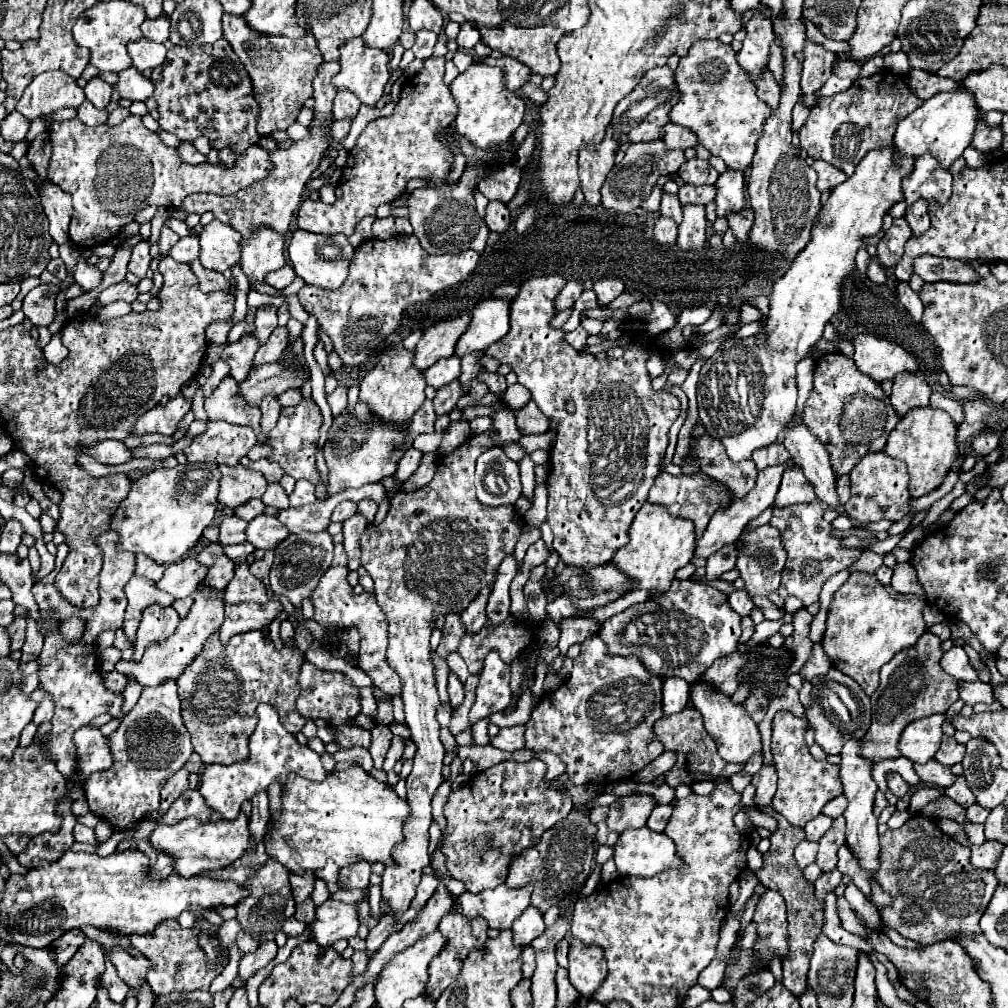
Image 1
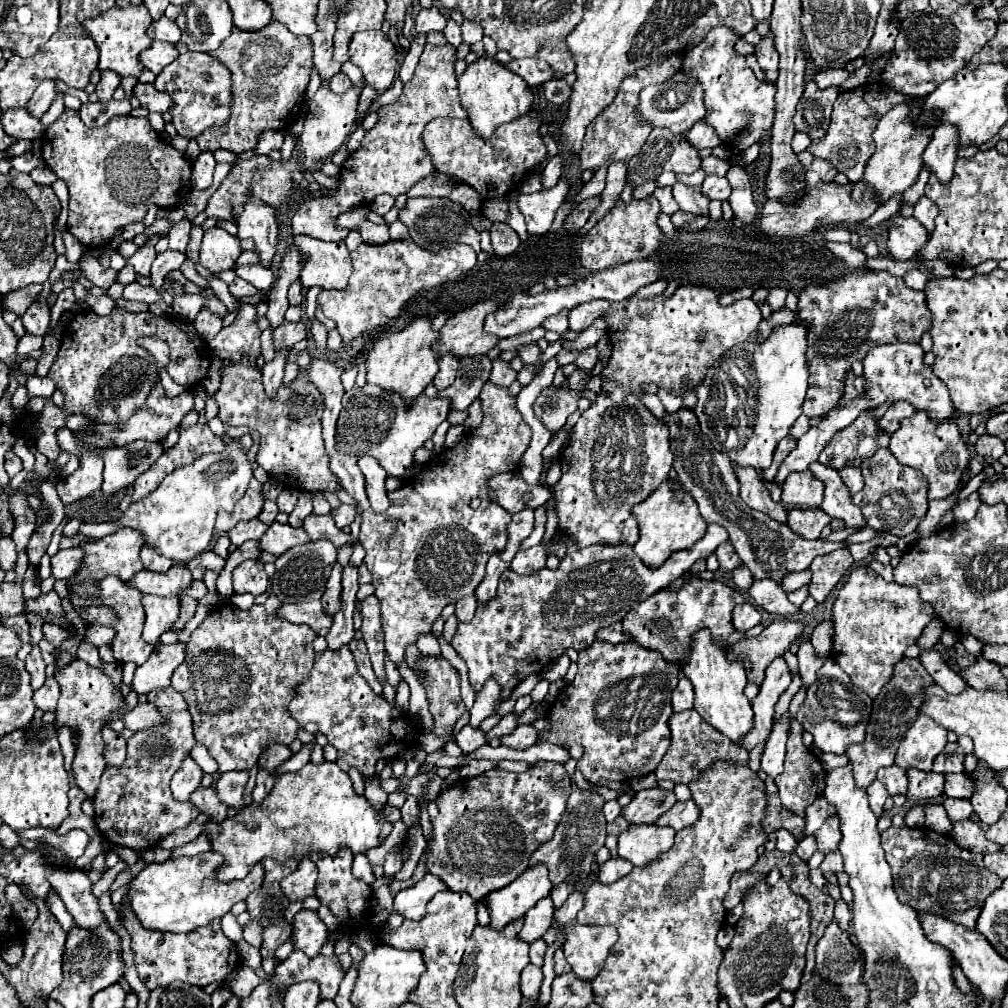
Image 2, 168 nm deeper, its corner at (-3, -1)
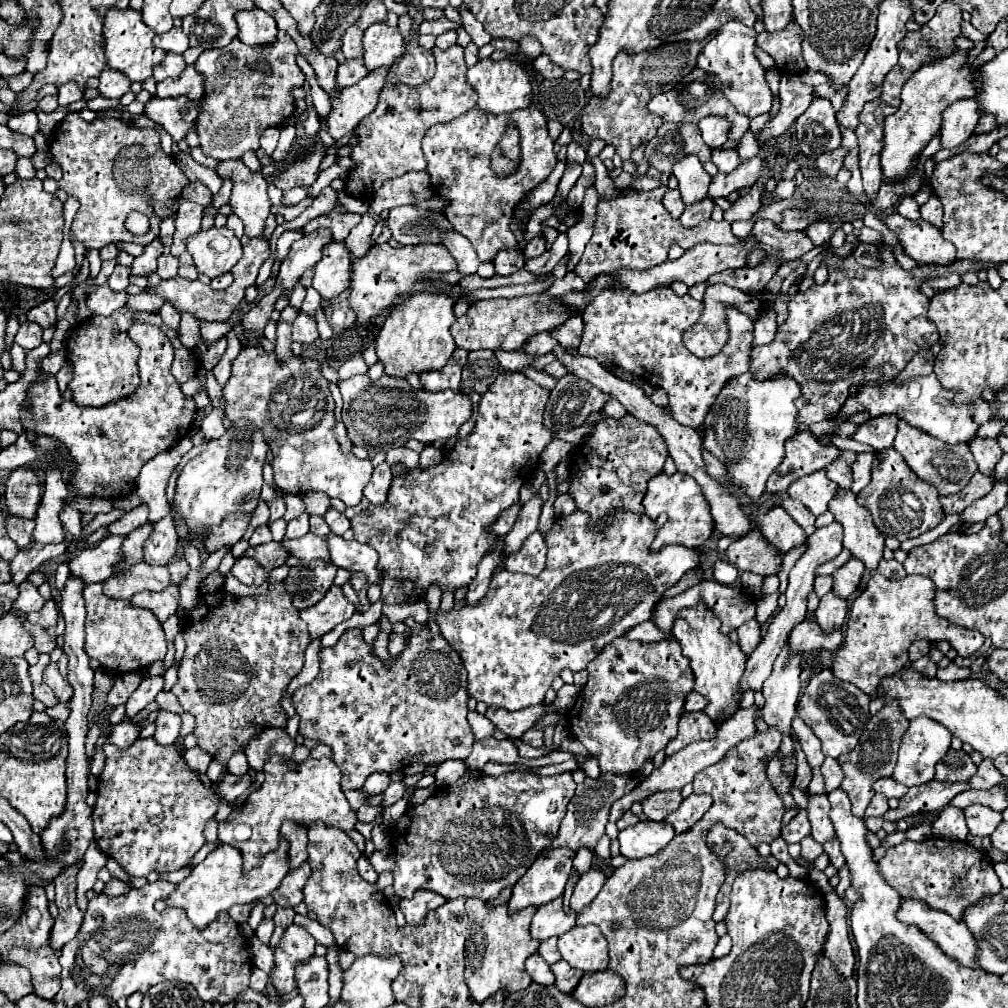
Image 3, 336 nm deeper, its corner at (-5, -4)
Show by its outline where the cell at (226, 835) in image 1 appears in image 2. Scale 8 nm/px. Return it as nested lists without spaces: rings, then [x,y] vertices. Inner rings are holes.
[[[309,762],[297,772],[281,774],[263,802],[243,806],[237,816],[223,820],[221,824],[205,824],[205,832],[211,836],[213,850],[225,856],[225,864],[219,868],[219,880],[231,882],[243,880],[251,866],[263,858],[275,858],[279,862],[287,858],[303,860],[311,850],[337,854],[341,844],[353,854],[367,852],[381,844],[379,832],[385,822],[385,818],[375,818],[375,810],[365,796],[353,792],[347,772],[335,762]]]

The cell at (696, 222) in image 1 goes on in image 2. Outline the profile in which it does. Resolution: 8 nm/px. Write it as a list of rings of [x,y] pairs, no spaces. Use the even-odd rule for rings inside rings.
[[[677,182],[673,186],[673,196],[677,204],[691,214],[709,214],[709,198],[701,192],[701,186],[687,186],[683,182]]]

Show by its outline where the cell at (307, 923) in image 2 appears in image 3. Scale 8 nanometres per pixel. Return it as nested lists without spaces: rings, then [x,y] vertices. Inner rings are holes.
[[[289,925],[275,949],[275,973],[273,985],[277,993],[289,993],[295,989],[295,967],[305,963],[309,957],[315,955],[317,941],[301,927]]]

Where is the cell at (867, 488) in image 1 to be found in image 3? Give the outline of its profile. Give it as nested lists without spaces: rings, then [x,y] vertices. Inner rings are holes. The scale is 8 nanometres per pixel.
[[[885,449],[875,453],[871,481],[857,495],[857,503],[867,507],[873,523],[883,535],[895,537],[897,541],[905,541],[909,537],[919,537],[921,533],[937,527],[943,521],[943,509],[939,503],[937,489],[921,481],[903,461],[903,457],[895,449]]]

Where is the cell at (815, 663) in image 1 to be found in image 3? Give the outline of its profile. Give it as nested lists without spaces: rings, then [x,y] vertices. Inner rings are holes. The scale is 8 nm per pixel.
[[[827,593],[821,597],[821,603],[815,611],[815,621],[823,629],[823,633],[833,633],[837,629],[843,629],[847,617],[847,601]]]

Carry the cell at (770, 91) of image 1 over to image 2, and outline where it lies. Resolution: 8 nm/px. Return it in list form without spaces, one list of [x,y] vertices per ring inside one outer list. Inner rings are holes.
[[[769,30],[755,46],[755,56],[757,56],[757,62],[759,66],[763,68],[763,72],[767,74],[767,78],[771,82],[775,82],[777,78],[777,72],[779,72],[779,54],[775,50],[775,36],[773,32]]]

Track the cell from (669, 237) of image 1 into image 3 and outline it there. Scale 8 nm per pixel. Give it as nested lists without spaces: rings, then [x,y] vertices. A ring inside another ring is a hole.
[[[705,199],[705,201],[699,201],[699,203],[695,203],[695,205],[689,205],[689,207],[683,211],[683,215],[679,217],[679,221],[681,221],[681,225],[685,225],[685,227],[695,227],[695,225],[699,225],[703,219],[711,219],[713,207],[715,207],[715,203],[713,203],[711,199]]]

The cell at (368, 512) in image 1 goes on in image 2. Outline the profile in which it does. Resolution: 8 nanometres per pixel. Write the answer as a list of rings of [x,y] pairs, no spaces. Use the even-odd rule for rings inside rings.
[[[363,454],[359,458],[359,468],[365,476],[365,484],[367,484],[367,496],[371,502],[371,508],[375,512],[383,512],[389,506],[387,500],[387,490],[385,490],[385,480],[387,480],[387,472],[379,466],[379,462],[375,462],[373,456]]]

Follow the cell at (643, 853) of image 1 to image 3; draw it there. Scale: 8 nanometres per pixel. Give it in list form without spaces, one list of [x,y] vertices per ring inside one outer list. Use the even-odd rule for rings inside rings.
[[[639,821],[637,825],[619,831],[619,843],[623,847],[621,855],[627,859],[643,859],[659,853],[673,839],[675,829],[669,823]]]

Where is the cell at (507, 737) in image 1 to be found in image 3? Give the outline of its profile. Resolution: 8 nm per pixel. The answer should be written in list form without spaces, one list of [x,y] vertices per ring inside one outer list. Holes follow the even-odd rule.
[[[529,729],[523,733],[521,737],[523,743],[529,743],[533,747],[543,747],[543,731],[537,731],[537,729]]]

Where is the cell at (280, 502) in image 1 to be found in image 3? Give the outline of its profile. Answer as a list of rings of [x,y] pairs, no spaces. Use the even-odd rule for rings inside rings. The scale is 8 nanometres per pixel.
[[[285,495],[283,501],[285,501],[285,507],[287,507],[287,511],[285,511],[285,515],[283,515],[285,521],[291,521],[291,519],[295,519],[299,513],[305,511],[305,505],[303,505],[303,501],[301,501],[299,495]]]

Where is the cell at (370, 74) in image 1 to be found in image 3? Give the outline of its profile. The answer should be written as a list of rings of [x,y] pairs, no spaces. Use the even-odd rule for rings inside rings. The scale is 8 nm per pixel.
[[[377,23],[371,25],[363,35],[363,61],[367,71],[373,71],[377,67],[391,67],[403,55],[403,51],[405,51],[405,41],[397,27],[387,27],[385,23]]]

